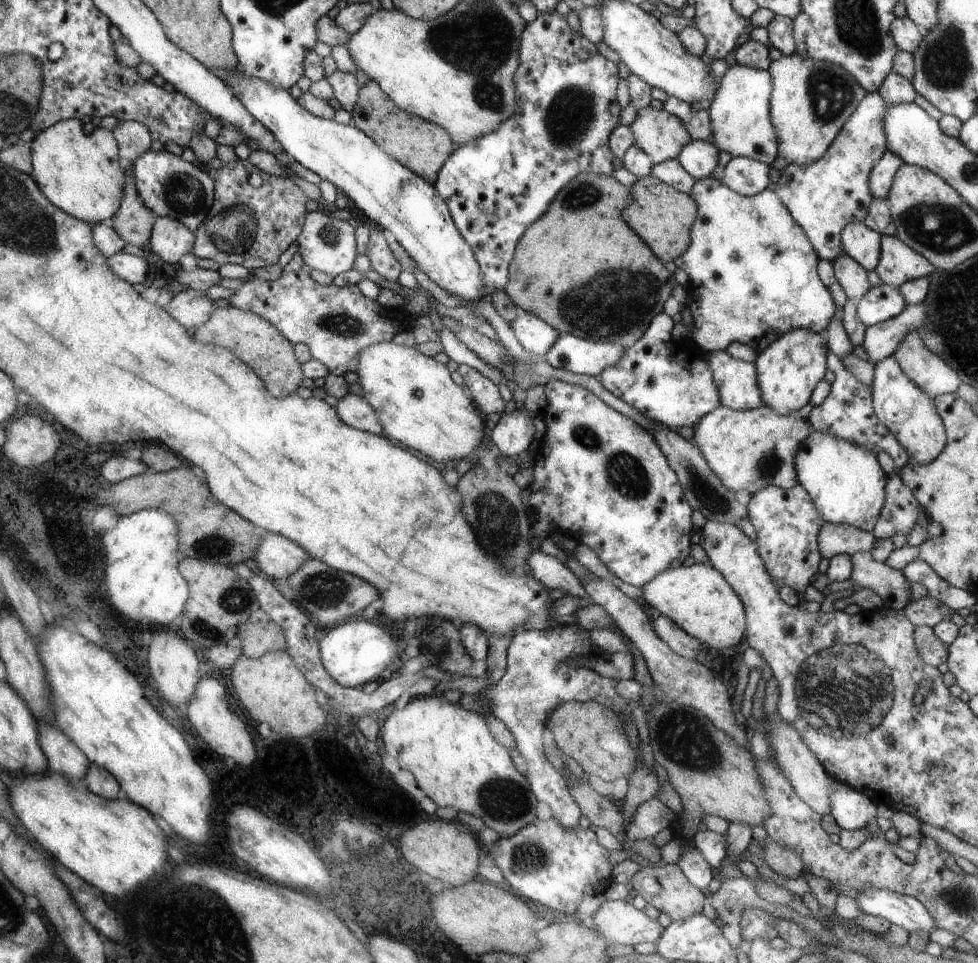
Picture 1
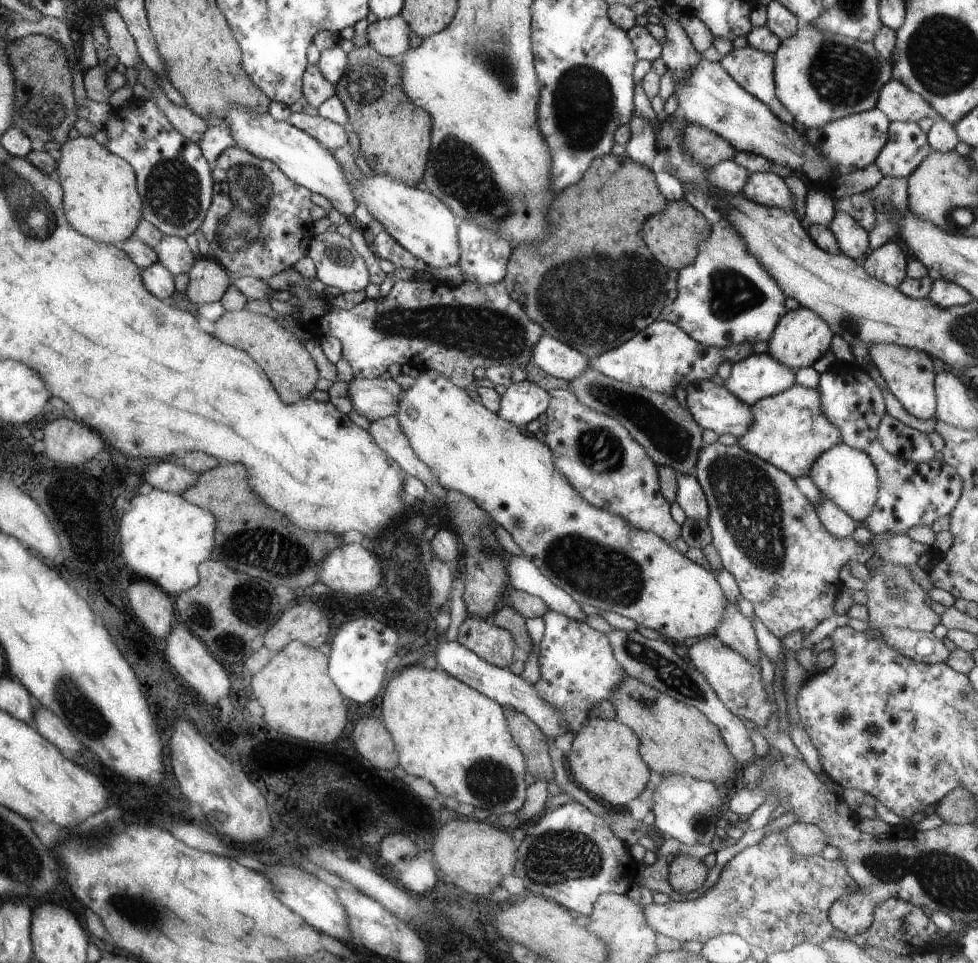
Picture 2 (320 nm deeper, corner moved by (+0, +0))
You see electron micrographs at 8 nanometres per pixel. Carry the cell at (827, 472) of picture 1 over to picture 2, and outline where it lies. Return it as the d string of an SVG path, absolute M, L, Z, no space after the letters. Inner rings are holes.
M844 442L823 452L814 461L809 476L820 492L847 512L858 524L862 524L876 504L879 478L875 464L867 452L848 446Z

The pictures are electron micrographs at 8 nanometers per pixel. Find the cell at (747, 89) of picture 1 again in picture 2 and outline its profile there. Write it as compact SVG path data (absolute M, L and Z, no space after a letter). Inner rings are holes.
M746 45L724 55L720 64L745 91L765 102L782 122L792 125L795 118L776 96L774 59L773 54Z

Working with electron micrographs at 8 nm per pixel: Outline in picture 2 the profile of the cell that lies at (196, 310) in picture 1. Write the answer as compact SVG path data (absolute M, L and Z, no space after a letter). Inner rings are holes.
M196 257L195 266L187 272L189 284L183 302L196 302L198 305L210 304L222 298L231 285L229 272L212 258Z

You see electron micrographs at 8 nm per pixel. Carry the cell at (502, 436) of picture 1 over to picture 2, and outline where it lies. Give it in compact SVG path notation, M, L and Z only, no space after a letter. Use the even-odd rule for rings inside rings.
M530 379L512 383L501 396L499 416L524 432L530 421L546 412L551 401L549 390Z

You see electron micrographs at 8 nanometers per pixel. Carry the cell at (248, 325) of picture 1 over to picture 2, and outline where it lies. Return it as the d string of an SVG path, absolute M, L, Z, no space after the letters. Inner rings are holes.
M247 309L238 312L226 311L215 322L213 335L223 340L224 344L244 349L252 356L263 367L263 371L275 385L276 392L288 405L296 404L314 392L320 378L316 362L292 332L284 330L267 315L252 313Z

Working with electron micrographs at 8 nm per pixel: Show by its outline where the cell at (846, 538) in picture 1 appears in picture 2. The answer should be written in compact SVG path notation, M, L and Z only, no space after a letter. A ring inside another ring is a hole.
M906 534L894 535L891 539L879 541L876 546L876 555L902 566L912 566L918 563L920 556L933 550L933 547L916 542Z

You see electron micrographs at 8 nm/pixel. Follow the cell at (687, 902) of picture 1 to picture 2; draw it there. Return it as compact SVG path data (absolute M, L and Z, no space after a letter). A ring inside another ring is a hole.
M678 855L669 866L669 882L681 897L704 887L708 878L708 868L703 860L691 855Z

